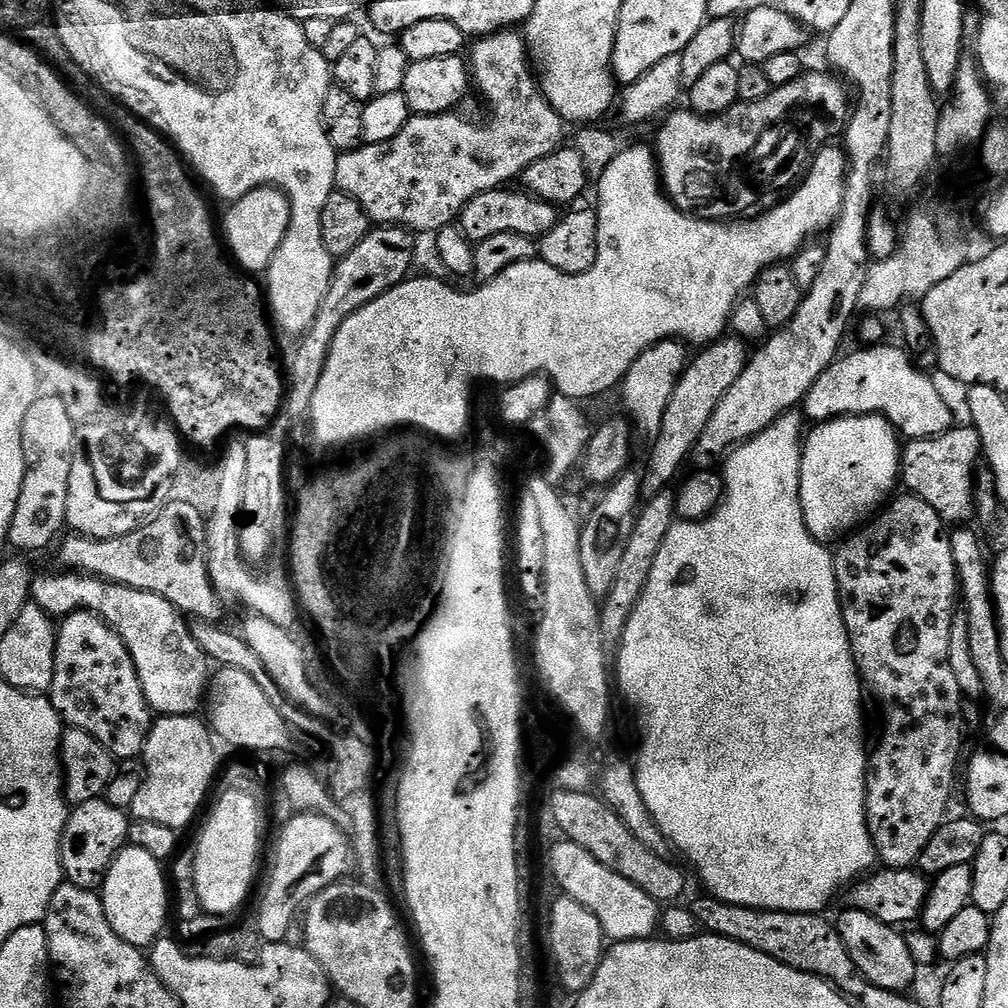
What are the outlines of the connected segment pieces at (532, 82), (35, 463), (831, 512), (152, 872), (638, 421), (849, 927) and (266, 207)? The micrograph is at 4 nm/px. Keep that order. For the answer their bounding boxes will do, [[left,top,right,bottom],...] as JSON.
[[336,30,566,234],[8,394,78,554],[800,416,902,541],[102,846,170,950],[622,339,690,434],[838,907,918,993],[222,188,290,273]]

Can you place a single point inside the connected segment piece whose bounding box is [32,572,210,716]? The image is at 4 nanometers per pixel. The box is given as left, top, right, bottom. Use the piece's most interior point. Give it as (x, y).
(173, 669)

